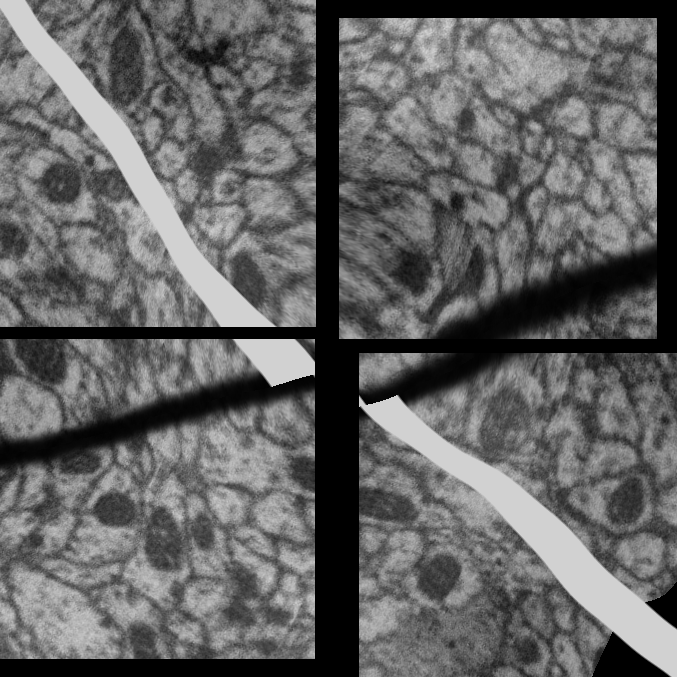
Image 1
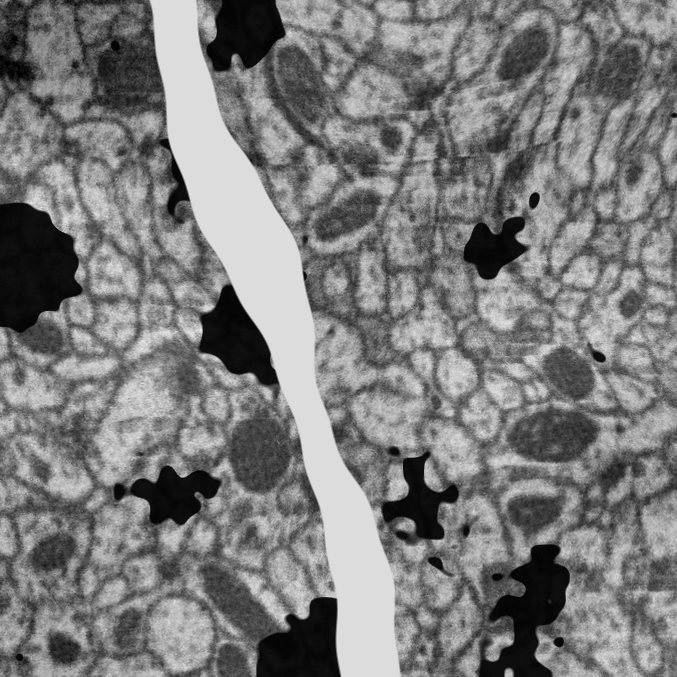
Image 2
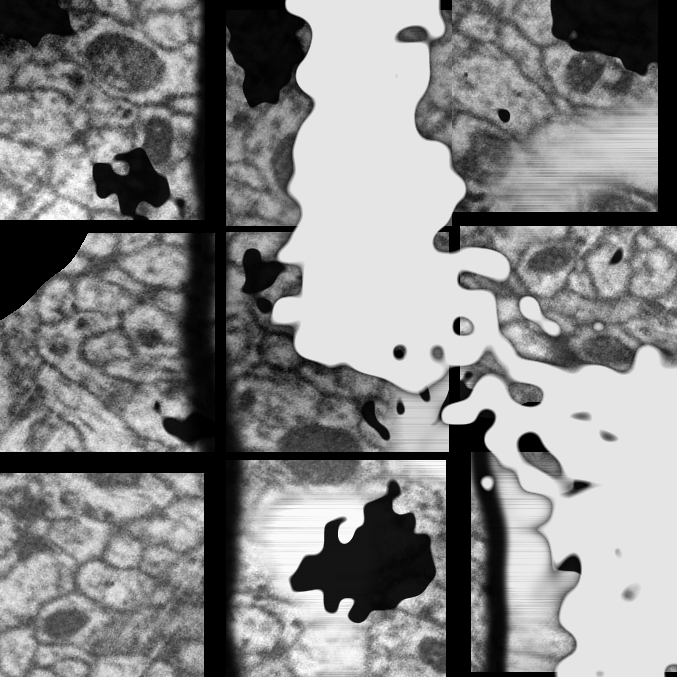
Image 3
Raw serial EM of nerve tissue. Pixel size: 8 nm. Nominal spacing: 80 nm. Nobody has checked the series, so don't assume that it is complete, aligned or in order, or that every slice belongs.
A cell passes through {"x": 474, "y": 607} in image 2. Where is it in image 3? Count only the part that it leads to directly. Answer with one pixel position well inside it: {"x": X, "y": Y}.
{"x": 112, "y": 444}

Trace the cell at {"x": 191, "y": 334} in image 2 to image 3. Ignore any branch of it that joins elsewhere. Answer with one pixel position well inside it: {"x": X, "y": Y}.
{"x": 477, "y": 27}

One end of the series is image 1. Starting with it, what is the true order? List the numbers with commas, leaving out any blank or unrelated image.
1, 3, 2

